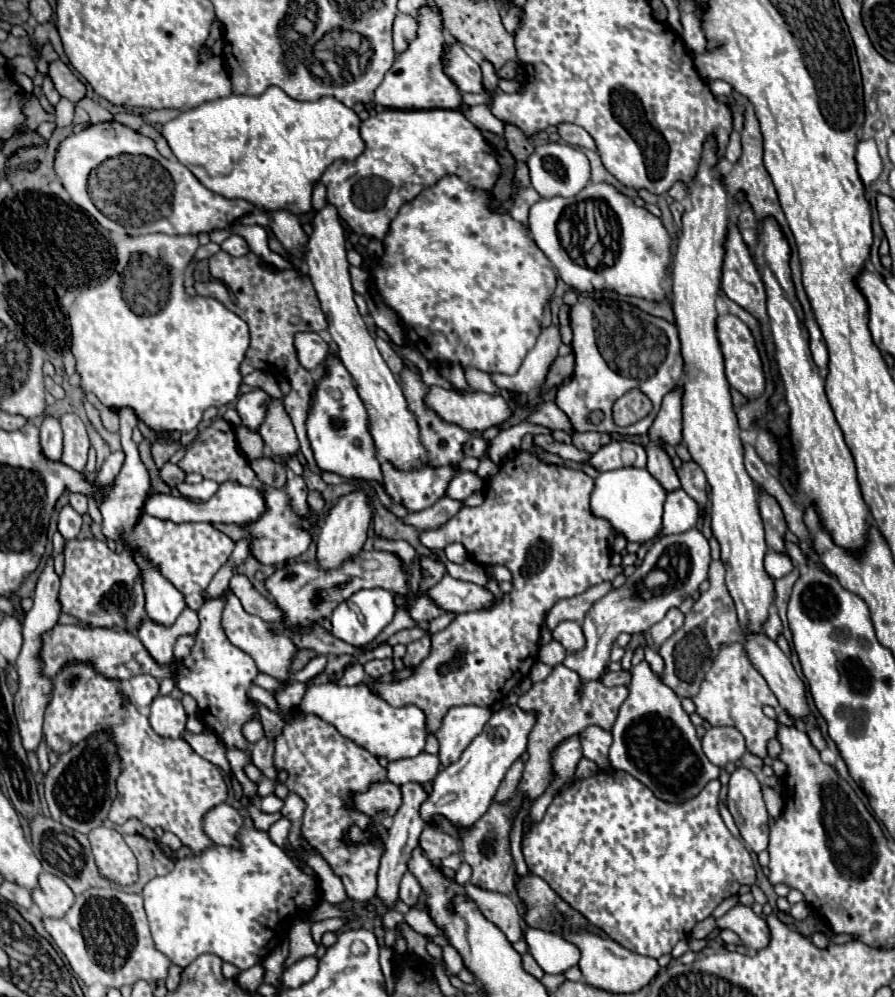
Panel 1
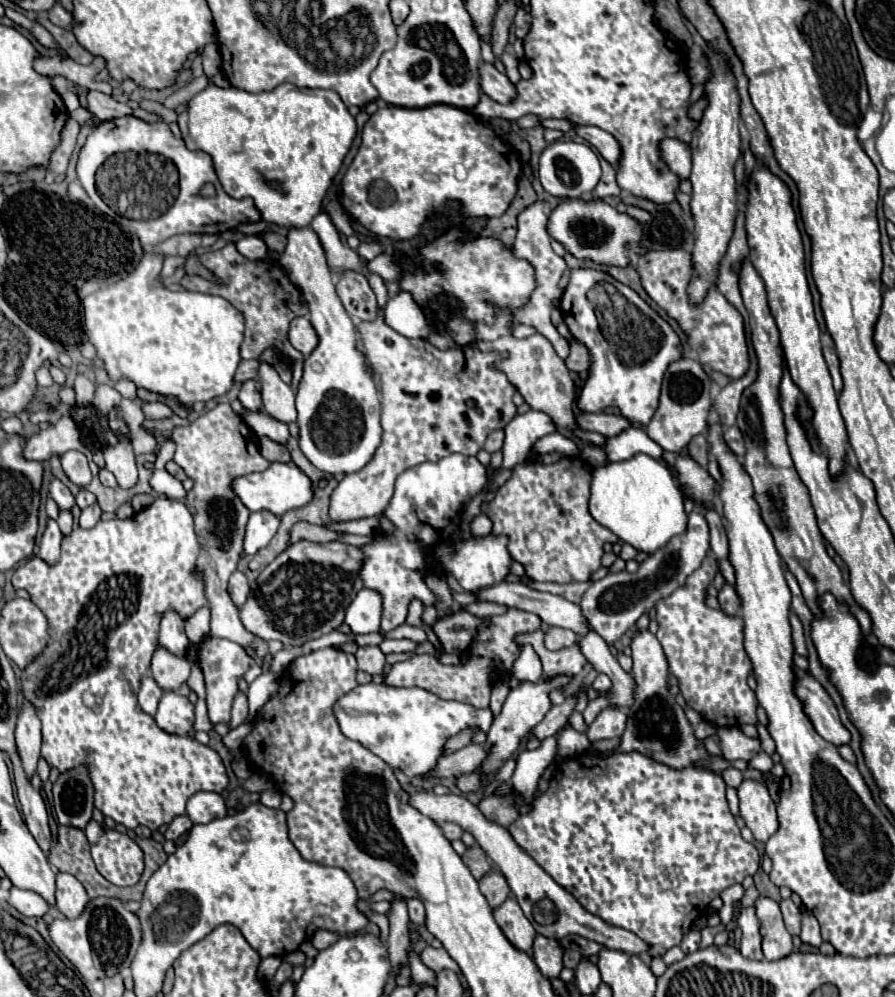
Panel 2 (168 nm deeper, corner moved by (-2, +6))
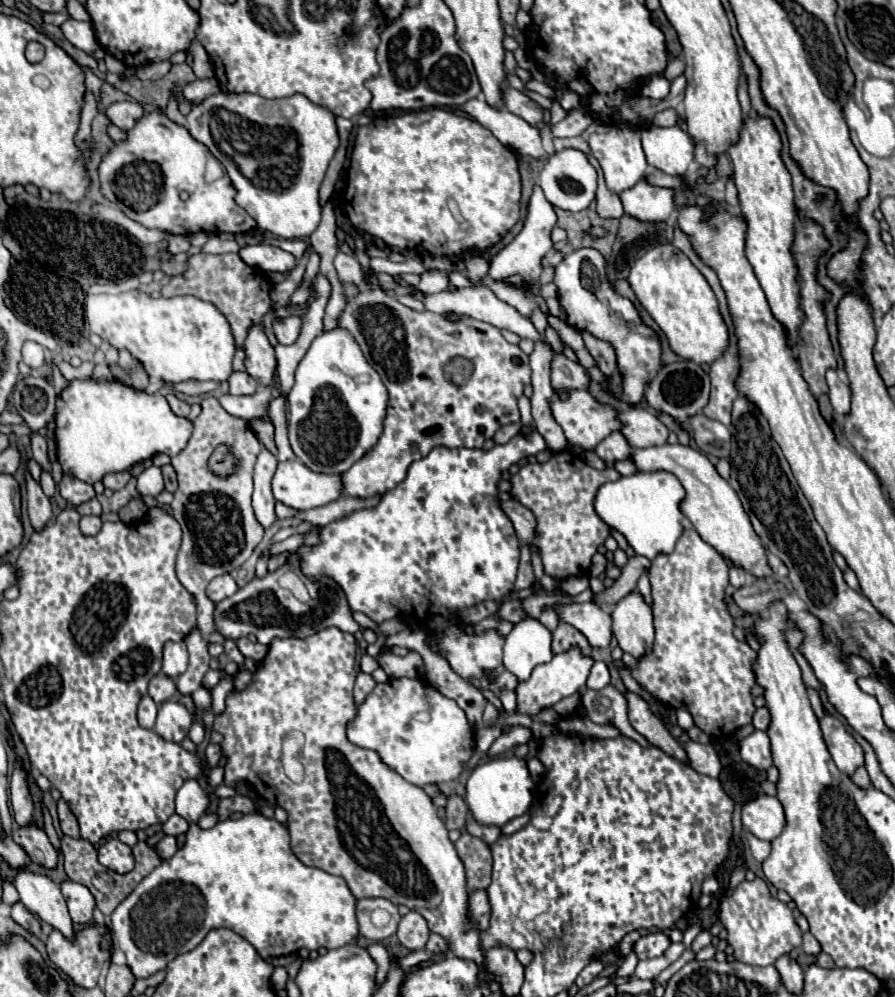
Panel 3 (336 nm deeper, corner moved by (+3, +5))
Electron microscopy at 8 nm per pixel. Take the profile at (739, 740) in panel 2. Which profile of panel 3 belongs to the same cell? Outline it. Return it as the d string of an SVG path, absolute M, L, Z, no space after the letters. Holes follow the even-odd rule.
M754 731L740 743L740 757L748 765L766 771L772 767L772 749L768 747L768 735L764 731Z

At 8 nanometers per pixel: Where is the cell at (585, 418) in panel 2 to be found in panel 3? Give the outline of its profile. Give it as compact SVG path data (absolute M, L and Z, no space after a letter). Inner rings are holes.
M630 409L620 415L620 421L624 423L622 433L634 447L654 447L668 443L670 431L652 411Z

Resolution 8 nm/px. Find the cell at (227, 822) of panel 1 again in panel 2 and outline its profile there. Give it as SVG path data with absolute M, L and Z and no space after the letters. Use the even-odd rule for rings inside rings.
M197 792L187 802L187 816L193 824L207 824L213 818L225 818L225 800L215 792Z

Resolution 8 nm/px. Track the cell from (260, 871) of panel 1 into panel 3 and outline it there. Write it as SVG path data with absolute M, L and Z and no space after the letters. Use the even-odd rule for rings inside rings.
M248 813L240 819L226 819L226 821L220 821L216 823L212 829L200 829L196 823L190 825L188 833L186 833L186 845L182 849L176 851L174 857L166 859L160 863L160 867L156 867L148 877L144 877L136 889L114 909L110 921L112 921L112 935L116 937L120 949L126 953L126 961L128 961L128 967L132 969L132 973L140 979L144 977L150 977L154 975L156 971L164 969L172 959L176 959L180 953L188 953L192 951L206 935L208 931L212 929L220 929L220 927L226 927L226 929L232 929L234 933L242 935L244 939L248 939L254 949L260 953L260 957L280 957L280 955L290 955L290 953L296 953L298 949L306 947L306 949L320 949L320 947L326 947L326 949L336 949L336 947L342 947L350 941L354 941L354 937L358 935L358 923L356 923L356 897L350 893L348 885L344 883L344 879L336 877L336 875L330 875L326 871L320 871L316 867L308 867L304 863L300 863L296 859L296 855L292 853L290 849L290 837L288 837L288 829L284 825L280 825L276 819L266 819L264 815L260 813Z

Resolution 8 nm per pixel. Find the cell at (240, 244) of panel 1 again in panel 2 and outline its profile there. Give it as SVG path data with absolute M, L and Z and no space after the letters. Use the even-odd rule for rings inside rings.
M241 236L237 242L235 242L237 250L249 258L249 260L263 260L267 258L267 246L261 238L257 236Z

